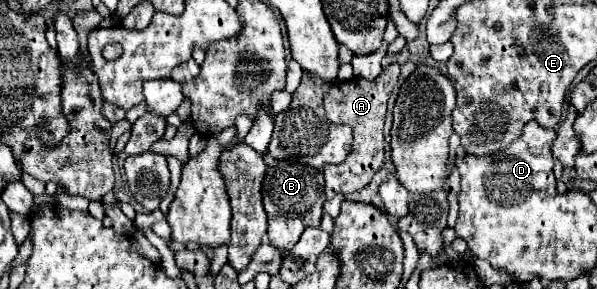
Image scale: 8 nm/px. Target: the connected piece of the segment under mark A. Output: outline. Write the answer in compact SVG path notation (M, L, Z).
M388 65L382 69L382 73L374 79L374 81L366 81L366 79L352 79L352 81L336 81L334 85L328 87L326 95L324 95L324 107L328 113L328 119L332 123L346 123L352 127L354 131L354 143L352 143L352 151L348 155L348 159L340 165L326 165L324 167L324 191L326 191L326 199L332 199L334 195L342 193L354 193L360 191L362 187L366 187L370 183L370 179L374 177L374 173L382 167L384 163L384 135L382 135L382 127L384 127L384 113L386 113L386 101L396 85L400 77L400 67L398 65Z

